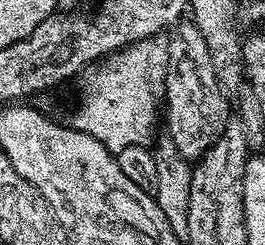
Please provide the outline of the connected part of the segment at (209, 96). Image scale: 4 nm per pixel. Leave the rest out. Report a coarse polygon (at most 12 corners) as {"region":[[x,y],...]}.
{"region":[[180,23],[162,125],[190,163],[230,124],[206,39]]}

